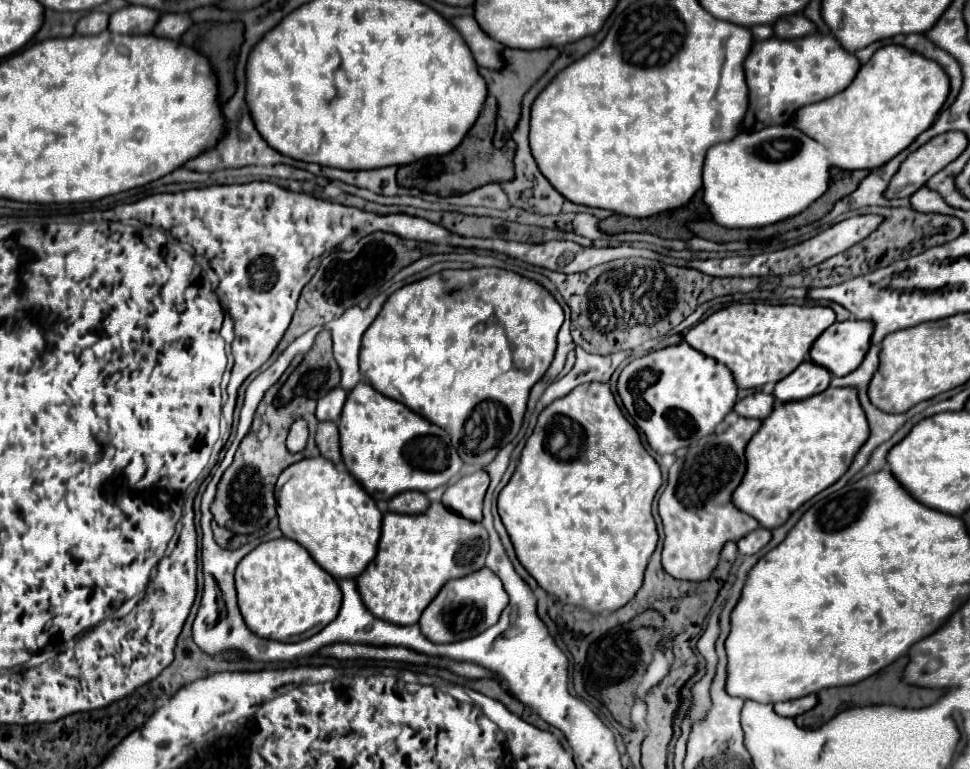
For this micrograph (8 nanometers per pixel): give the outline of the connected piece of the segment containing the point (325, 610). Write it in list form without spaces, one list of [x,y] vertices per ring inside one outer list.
[[[289,538],[269,540],[251,550],[237,564],[235,588],[239,610],[249,630],[261,638],[281,642],[303,640],[321,632],[339,614],[343,598],[337,580],[329,576],[301,544]]]

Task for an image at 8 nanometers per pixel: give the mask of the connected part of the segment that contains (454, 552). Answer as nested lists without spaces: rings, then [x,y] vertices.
[[[431,502],[429,510],[417,516],[385,512],[381,540],[375,560],[355,578],[357,590],[361,594],[363,604],[367,610],[377,616],[379,620],[409,626],[419,622],[421,612],[427,604],[437,596],[441,586],[451,578],[461,578],[465,574],[473,574],[485,566],[485,556],[489,552],[489,536],[479,522],[469,522],[455,512],[449,512],[441,502]]]

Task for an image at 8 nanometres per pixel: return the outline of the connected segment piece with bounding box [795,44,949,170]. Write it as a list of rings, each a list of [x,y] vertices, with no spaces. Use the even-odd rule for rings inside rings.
[[[889,44],[879,48],[871,56],[871,60],[861,66],[859,74],[849,84],[847,90],[839,92],[833,98],[827,98],[825,102],[815,102],[797,110],[795,126],[801,128],[801,132],[805,132],[807,136],[813,136],[813,140],[825,144],[831,168],[871,170],[887,164],[901,150],[911,146],[915,138],[935,122],[941,106],[947,100],[947,94],[949,94],[949,76],[939,62],[925,58],[919,52],[909,50],[905,46]]]

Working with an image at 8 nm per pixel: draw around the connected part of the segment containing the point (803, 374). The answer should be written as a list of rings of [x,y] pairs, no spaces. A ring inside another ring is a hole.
[[[807,360],[801,362],[785,380],[781,380],[775,386],[775,398],[781,402],[791,400],[805,400],[809,396],[815,396],[823,392],[831,382],[831,374],[827,368]]]

